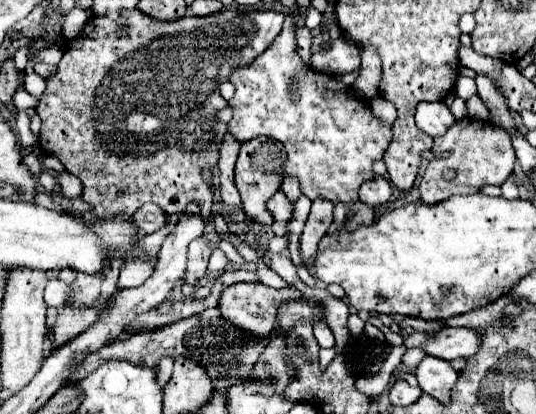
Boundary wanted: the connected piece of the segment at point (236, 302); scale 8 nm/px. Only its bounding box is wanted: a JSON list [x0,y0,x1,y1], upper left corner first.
[219,283,301,339]

